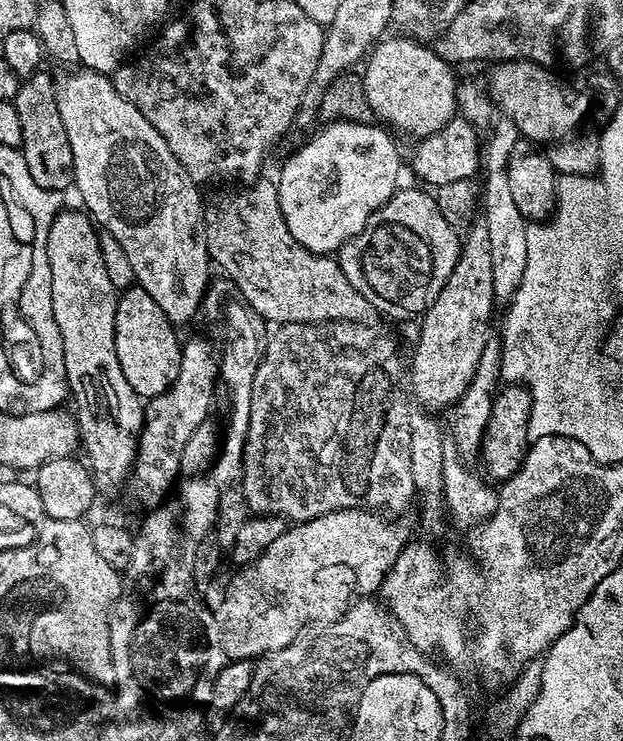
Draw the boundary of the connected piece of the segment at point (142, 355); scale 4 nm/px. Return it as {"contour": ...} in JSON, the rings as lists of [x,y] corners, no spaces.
{"contour":[[[139,286],[123,289],[116,302],[116,317],[114,318],[114,346],[118,354],[118,366],[122,366],[122,374],[126,374],[126,382],[141,398],[151,398],[162,394],[178,378],[180,369],[181,337],[176,337],[177,329],[166,318],[162,306],[150,298],[147,290]]]}

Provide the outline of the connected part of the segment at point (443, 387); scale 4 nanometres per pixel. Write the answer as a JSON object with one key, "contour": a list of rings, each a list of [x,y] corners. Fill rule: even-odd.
{"contour":[[[476,222],[463,233],[460,257],[450,278],[446,278],[446,286],[442,286],[438,298],[419,321],[420,337],[412,352],[412,392],[425,409],[451,409],[471,386],[479,358],[490,343],[488,323],[492,320],[492,307],[497,304],[489,231],[483,222]]]}

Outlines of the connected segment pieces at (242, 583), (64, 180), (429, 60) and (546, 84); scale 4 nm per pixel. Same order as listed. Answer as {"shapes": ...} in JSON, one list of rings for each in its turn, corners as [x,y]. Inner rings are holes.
{"shapes":[[[[343,508],[342,510],[331,512],[325,516],[319,516],[313,520],[293,523],[278,538],[274,538],[273,544],[253,564],[241,567],[237,571],[240,573],[229,582],[228,589],[225,590],[224,597],[220,600],[220,605],[215,605],[214,615],[216,617],[216,625],[220,631],[220,641],[224,647],[225,657],[229,661],[233,661],[252,660],[253,658],[269,656],[272,652],[277,652],[286,646],[290,646],[290,642],[294,642],[294,638],[298,638],[301,630],[307,628],[309,624],[334,622],[338,618],[342,618],[344,611],[352,607],[357,600],[362,600],[379,593],[380,586],[384,583],[386,574],[394,566],[398,554],[403,550],[406,541],[409,539],[407,526],[404,524],[395,524],[392,520],[395,519],[389,518],[387,515],[381,514],[376,510],[369,510],[367,508]]],[[[41,70],[33,74],[33,76],[23,77],[19,90],[16,91],[16,99],[14,101],[18,110],[18,122],[22,122],[22,142],[20,148],[26,158],[26,170],[30,170],[30,178],[34,178],[34,182],[38,182],[38,186],[42,186],[51,192],[61,194],[67,193],[67,188],[71,189],[74,184],[74,154],[70,154],[70,138],[66,138],[66,126],[62,126],[62,114],[58,114],[58,98],[56,97],[56,80],[47,70]]],[[[400,36],[388,39],[381,39],[372,48],[363,65],[366,98],[381,125],[387,126],[393,133],[401,132],[409,136],[412,142],[419,142],[430,134],[438,134],[442,126],[446,126],[446,122],[457,115],[458,79],[452,73],[455,72],[453,65],[446,63],[429,45],[427,48],[424,45],[427,43],[415,39],[403,40]]],[[[509,58],[503,62],[491,65],[492,73],[488,76],[486,91],[492,100],[495,111],[501,117],[509,119],[517,126],[519,135],[529,142],[545,146],[548,144],[546,155],[557,173],[587,173],[597,171],[600,155],[599,142],[596,138],[588,137],[586,133],[580,132],[584,119],[588,116],[588,100],[580,92],[567,88],[554,73],[540,64],[535,64],[532,58]]]]}

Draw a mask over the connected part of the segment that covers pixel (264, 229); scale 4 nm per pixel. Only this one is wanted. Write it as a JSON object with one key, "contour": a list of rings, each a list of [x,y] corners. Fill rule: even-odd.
{"contour":[[[259,180],[253,181],[254,184],[250,188],[224,203],[221,208],[211,205],[207,209],[204,237],[209,259],[215,265],[217,263],[236,284],[244,302],[251,305],[271,325],[367,321],[371,317],[369,314],[374,310],[372,304],[354,290],[337,259],[326,254],[310,252],[294,238],[281,212],[276,184],[273,181]]]}

